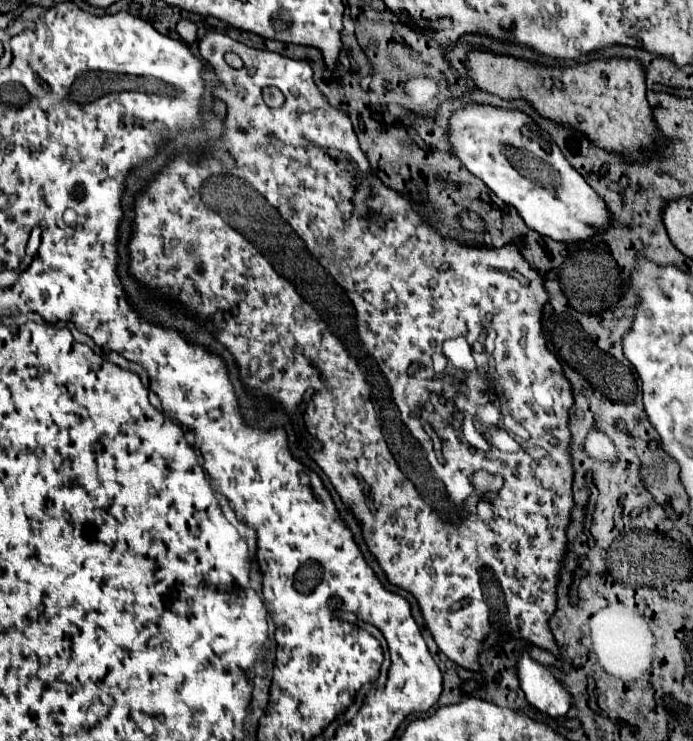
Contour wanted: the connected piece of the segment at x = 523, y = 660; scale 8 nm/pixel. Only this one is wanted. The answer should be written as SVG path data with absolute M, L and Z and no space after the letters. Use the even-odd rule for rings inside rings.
M521 652L517 668L525 698L533 708L553 718L567 714L571 706L571 694L553 678L553 674L545 666L531 660L527 652Z

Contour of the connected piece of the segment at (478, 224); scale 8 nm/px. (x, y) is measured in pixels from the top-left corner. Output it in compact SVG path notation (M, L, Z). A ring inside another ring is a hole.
M463 212L463 214L461 214L461 224L463 224L467 230L471 230L471 232L485 234L483 220L481 220L477 214L467 214L467 212Z

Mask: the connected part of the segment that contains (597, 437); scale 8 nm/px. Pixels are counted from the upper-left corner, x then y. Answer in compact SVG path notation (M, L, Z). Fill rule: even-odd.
M599 430L589 432L587 442L585 442L585 450L593 460L599 460L599 462L605 462L605 460L615 462L617 460L617 452L615 452L613 442Z

